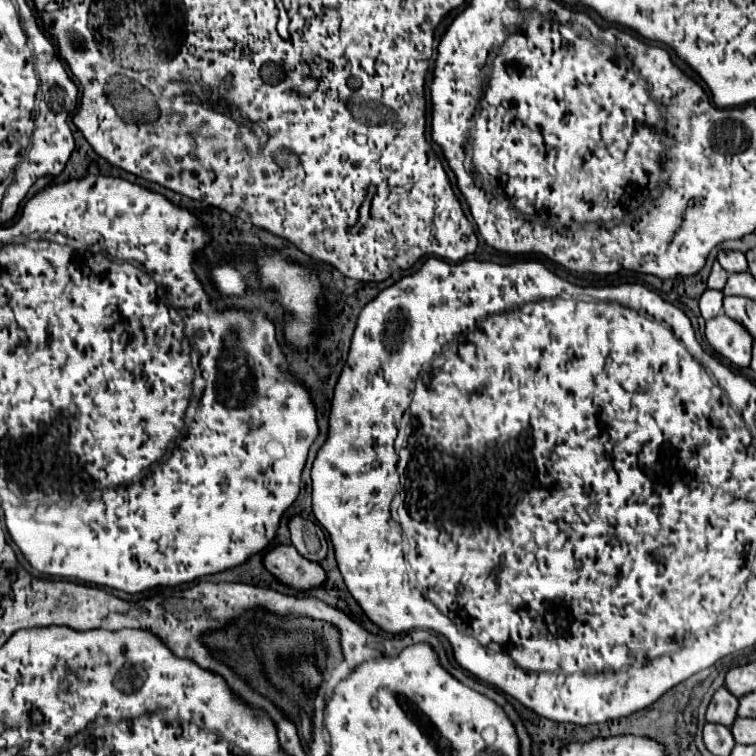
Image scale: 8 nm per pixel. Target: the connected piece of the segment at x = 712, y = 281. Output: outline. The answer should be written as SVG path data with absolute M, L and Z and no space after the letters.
M715 261L713 263L713 269L711 269L711 275L709 275L709 281L707 281L707 287L709 289L723 289L725 287L725 281L727 281L727 273L721 269L721 265Z

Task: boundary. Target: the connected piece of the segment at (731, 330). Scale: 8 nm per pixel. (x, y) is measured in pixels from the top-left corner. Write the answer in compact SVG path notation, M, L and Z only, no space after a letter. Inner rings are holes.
M715 317L705 325L705 337L709 345L737 367L749 367L753 337L729 317Z

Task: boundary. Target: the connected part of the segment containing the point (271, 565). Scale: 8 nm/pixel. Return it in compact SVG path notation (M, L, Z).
M275 545L263 557L263 565L279 581L295 589L311 589L323 585L327 579L321 565L301 557L293 545Z

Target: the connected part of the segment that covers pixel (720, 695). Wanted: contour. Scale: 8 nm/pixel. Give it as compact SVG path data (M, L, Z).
M719 687L707 707L705 719L709 723L721 723L721 725L731 725L731 721L737 719L737 705L739 699L729 695L729 691L725 687Z

